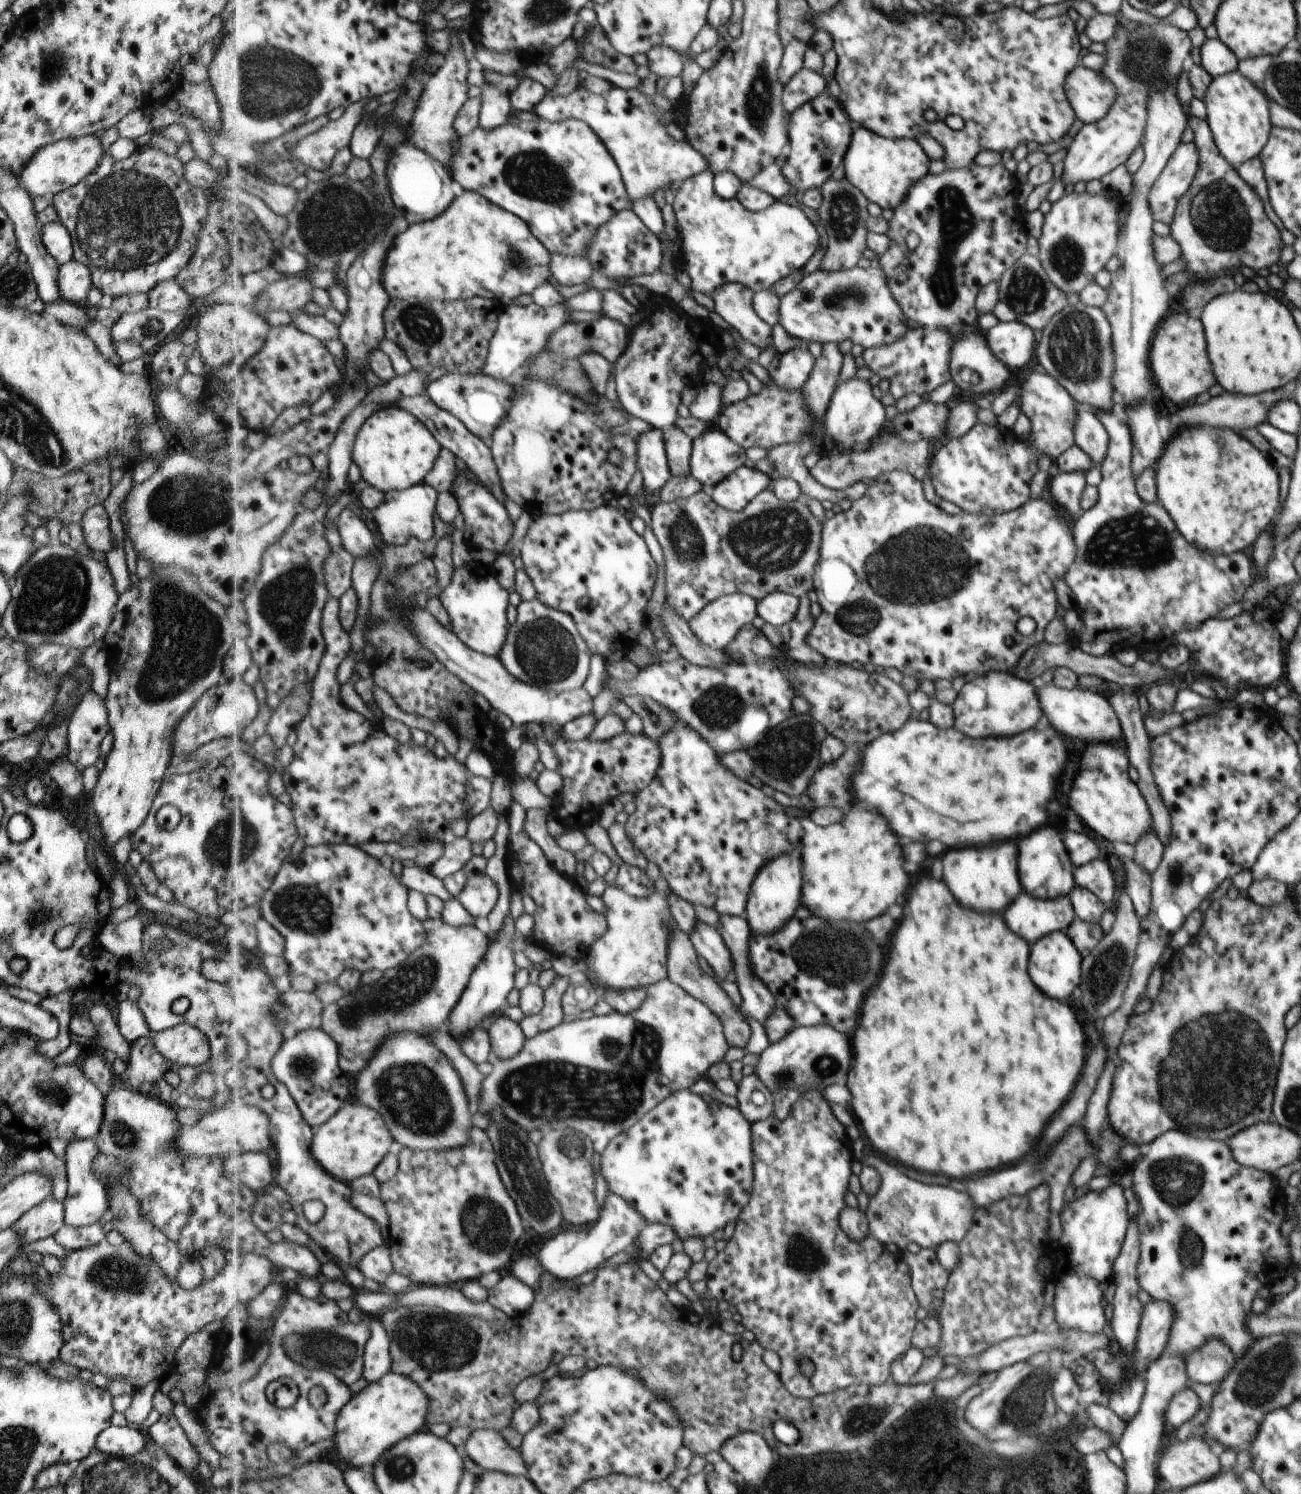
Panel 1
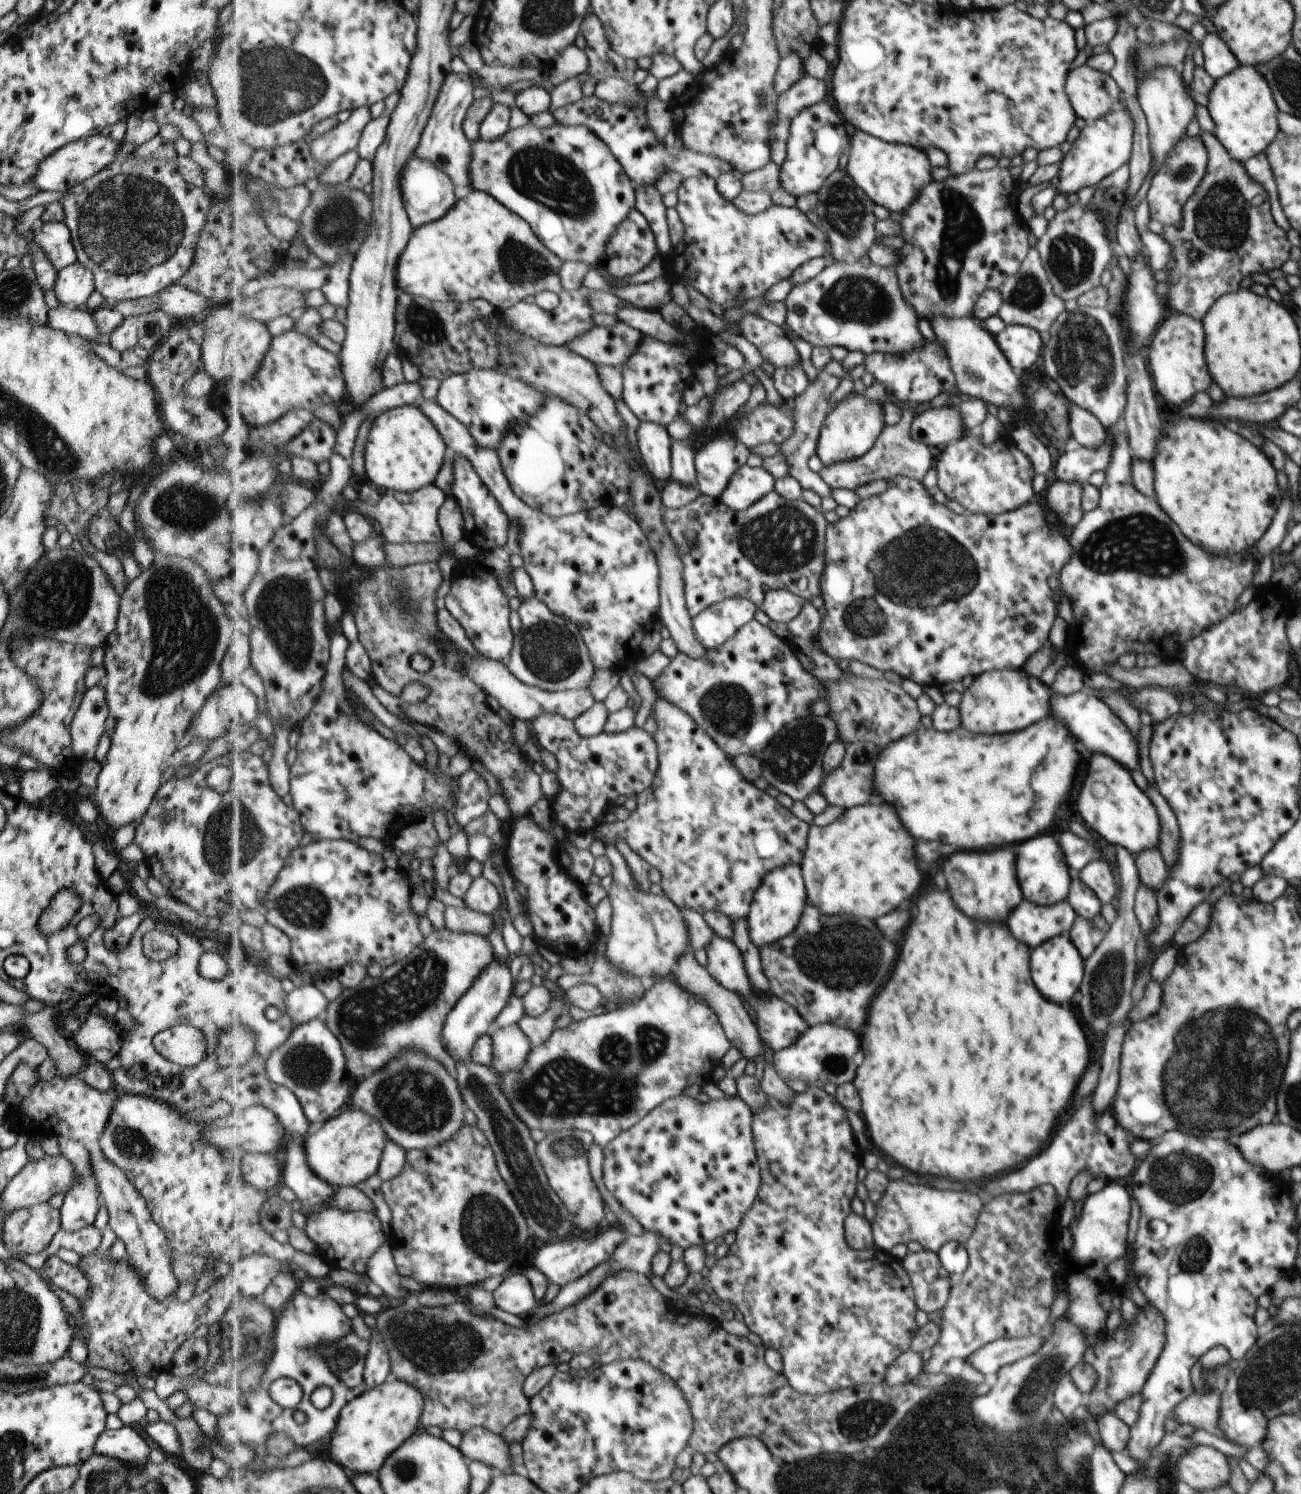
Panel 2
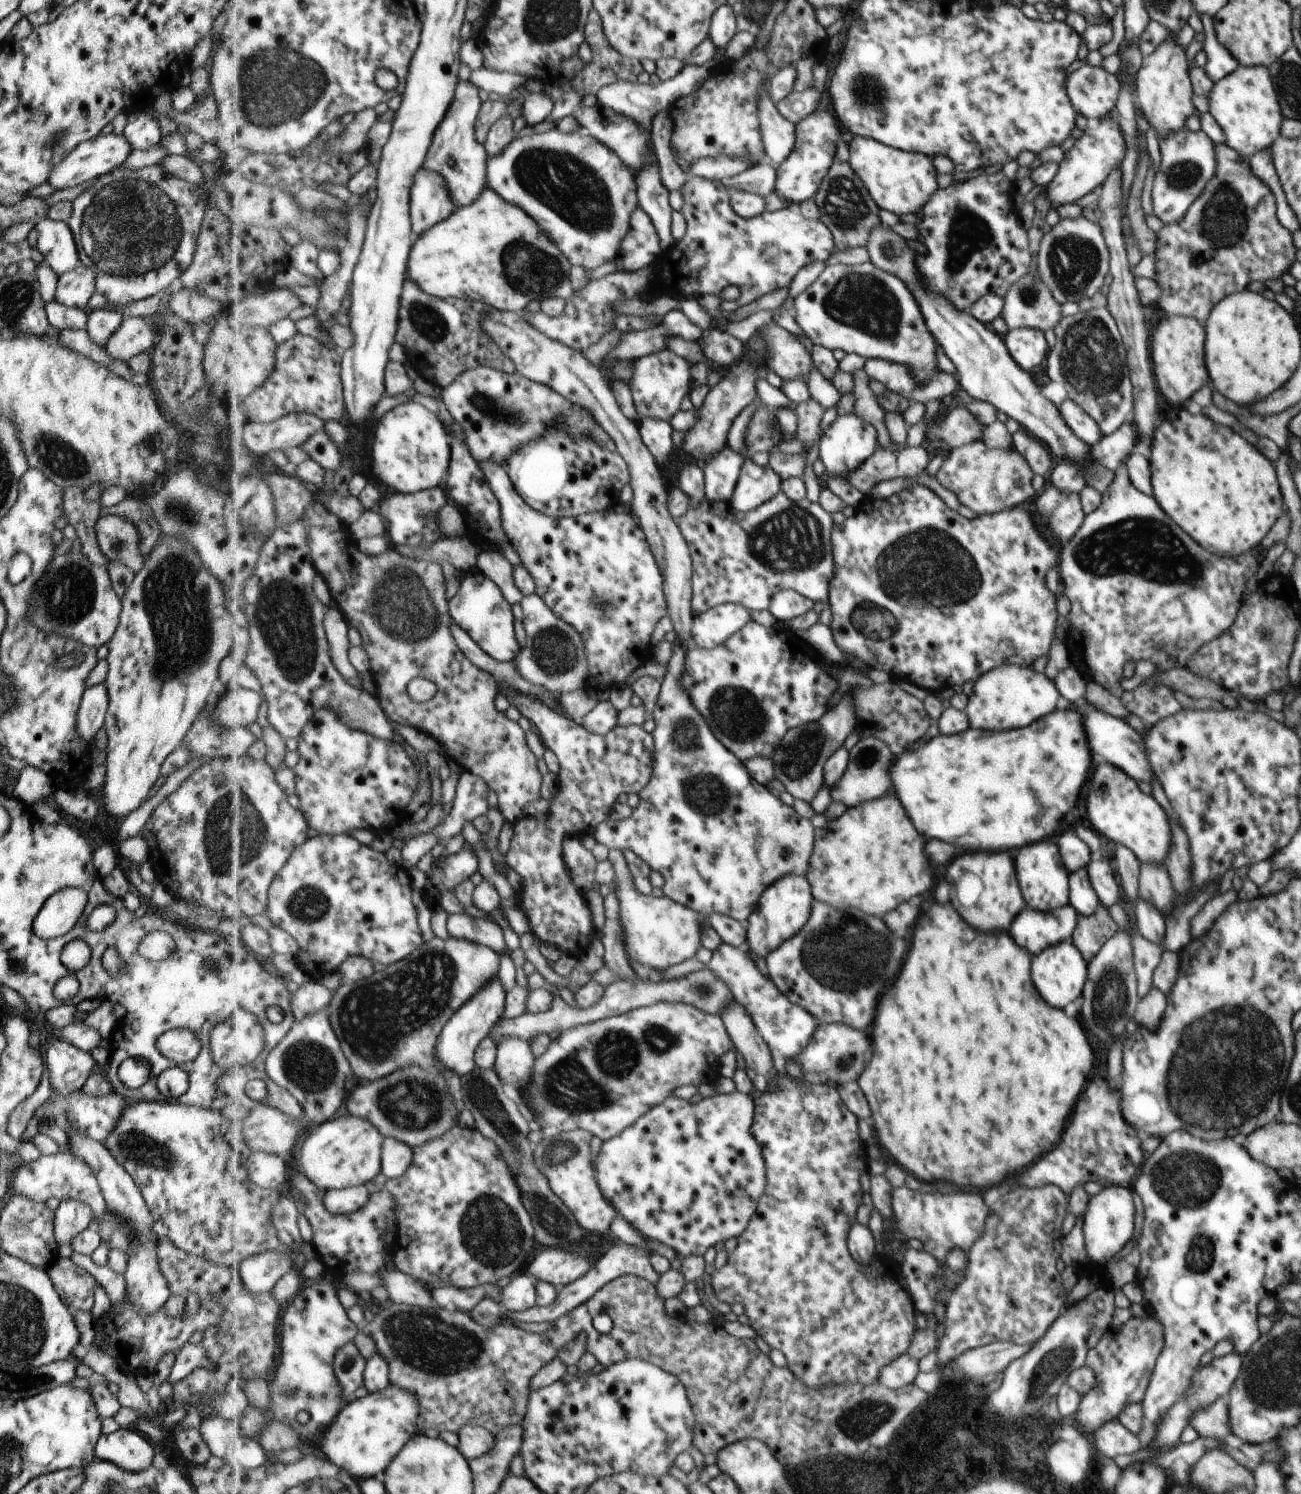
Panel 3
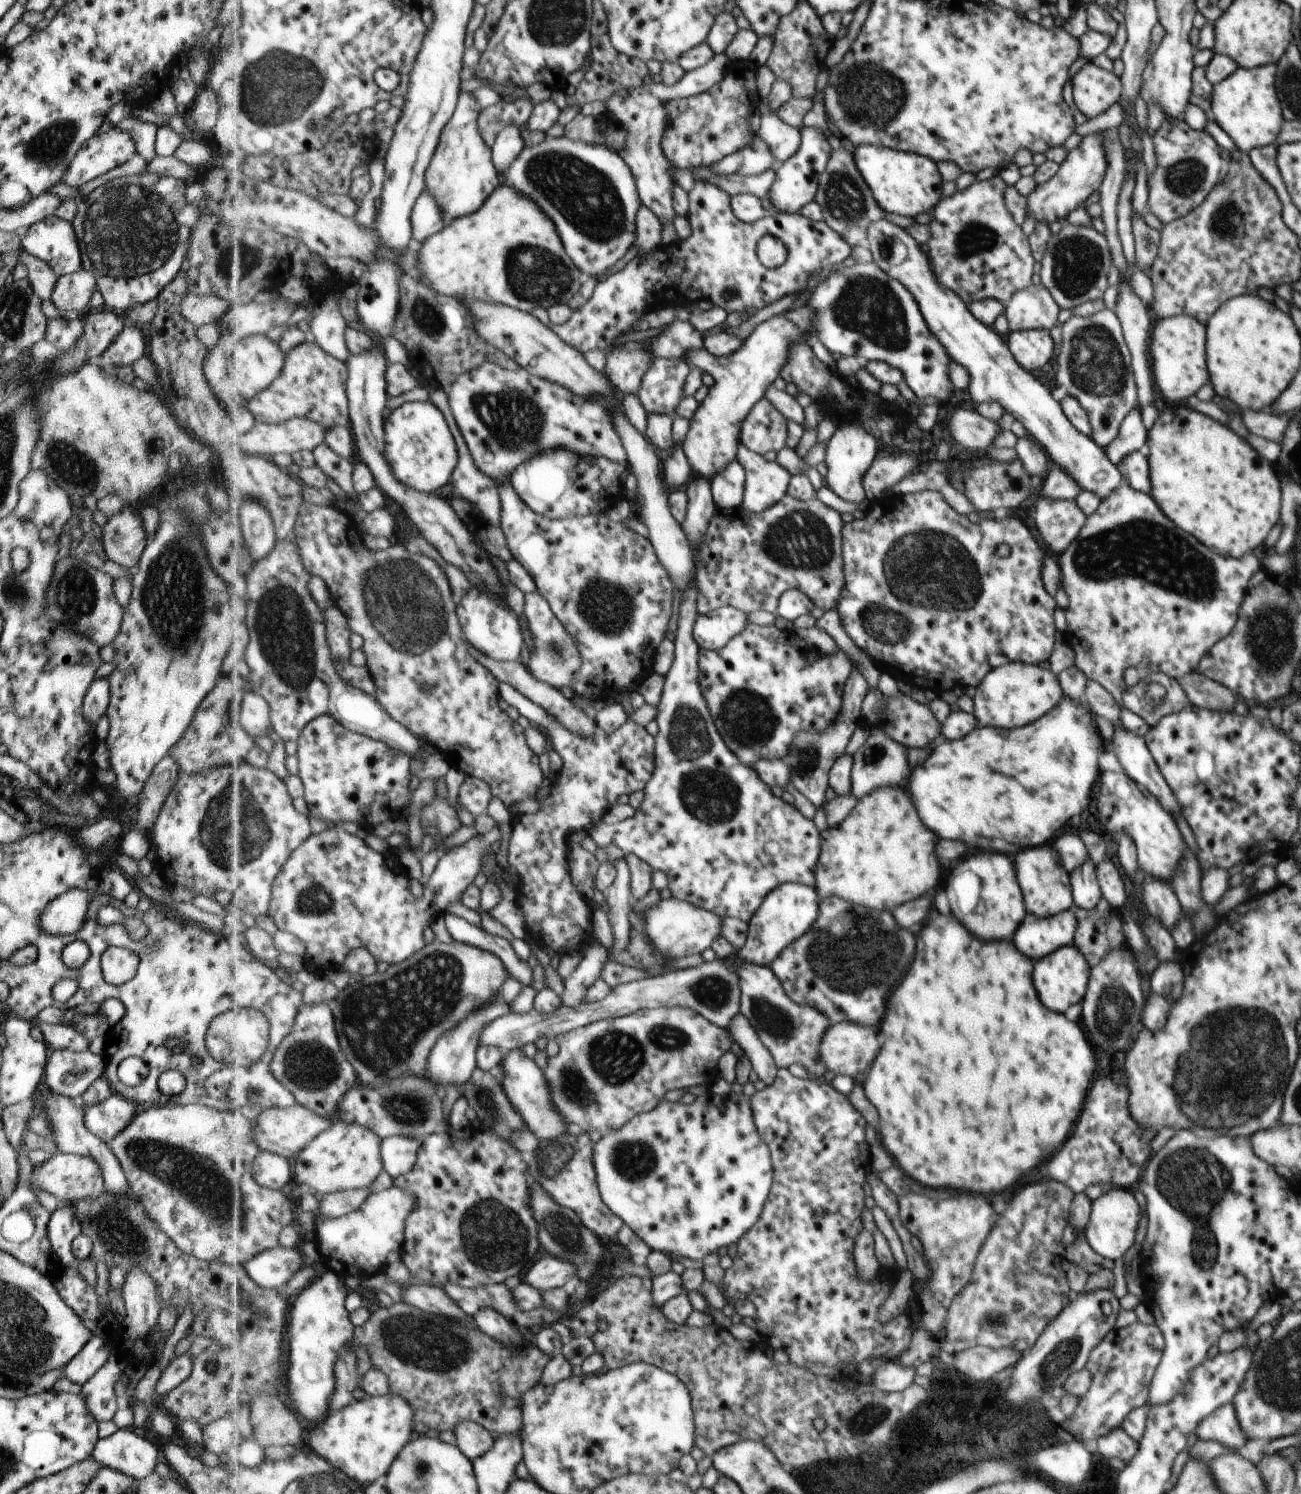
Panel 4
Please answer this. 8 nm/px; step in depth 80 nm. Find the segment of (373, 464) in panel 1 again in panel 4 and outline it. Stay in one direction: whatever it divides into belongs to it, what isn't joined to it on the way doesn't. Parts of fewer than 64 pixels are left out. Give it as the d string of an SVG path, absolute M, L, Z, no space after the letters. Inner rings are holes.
M431 400L413 401L389 412L386 425L386 455L396 477L424 493L449 491L459 464L459 447L446 414Z

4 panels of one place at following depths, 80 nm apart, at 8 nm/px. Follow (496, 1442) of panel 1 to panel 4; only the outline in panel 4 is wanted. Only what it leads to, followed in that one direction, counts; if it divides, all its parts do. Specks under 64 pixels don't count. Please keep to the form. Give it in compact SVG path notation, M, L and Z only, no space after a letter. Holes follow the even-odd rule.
M463 1421L458 1424L454 1434L458 1447L467 1455L467 1458L475 1460L493 1448L493 1436L489 1431L479 1423Z

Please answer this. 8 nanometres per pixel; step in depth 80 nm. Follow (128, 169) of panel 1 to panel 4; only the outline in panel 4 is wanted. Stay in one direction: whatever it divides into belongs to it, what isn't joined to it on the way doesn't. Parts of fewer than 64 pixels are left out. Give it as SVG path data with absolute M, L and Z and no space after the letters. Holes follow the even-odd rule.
M146 171L105 182L89 194L76 199L76 215L72 224L81 266L90 272L103 298L102 309L127 311L135 305L153 300L185 265L186 250L203 208L187 204L183 181L154 176Z

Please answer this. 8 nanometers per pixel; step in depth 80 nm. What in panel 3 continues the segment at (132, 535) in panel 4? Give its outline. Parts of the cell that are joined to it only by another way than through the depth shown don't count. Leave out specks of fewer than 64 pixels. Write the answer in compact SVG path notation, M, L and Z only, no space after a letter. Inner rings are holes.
M106 515L98 518L94 527L98 547L107 560L117 560L134 573L142 567L145 557L137 547L137 530L131 521L118 515Z

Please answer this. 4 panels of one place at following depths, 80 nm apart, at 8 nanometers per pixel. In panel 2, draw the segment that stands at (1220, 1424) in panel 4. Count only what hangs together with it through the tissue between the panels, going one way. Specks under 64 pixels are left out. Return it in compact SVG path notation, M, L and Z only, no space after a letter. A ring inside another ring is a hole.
M1193 1392L1174 1406L1173 1416L1179 1424L1215 1432L1220 1417L1220 1394Z

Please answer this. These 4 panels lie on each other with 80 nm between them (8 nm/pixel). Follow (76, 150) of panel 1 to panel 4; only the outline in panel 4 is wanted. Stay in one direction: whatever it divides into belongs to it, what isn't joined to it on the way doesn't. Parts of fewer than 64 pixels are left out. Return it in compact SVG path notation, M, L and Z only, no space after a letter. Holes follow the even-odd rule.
M108 126L106 131L99 130L87 142L77 149L72 161L68 164L65 174L60 178L59 182L78 188L81 184L105 174L107 171L121 166L127 162L135 153L133 139L127 131L119 130L117 127Z

